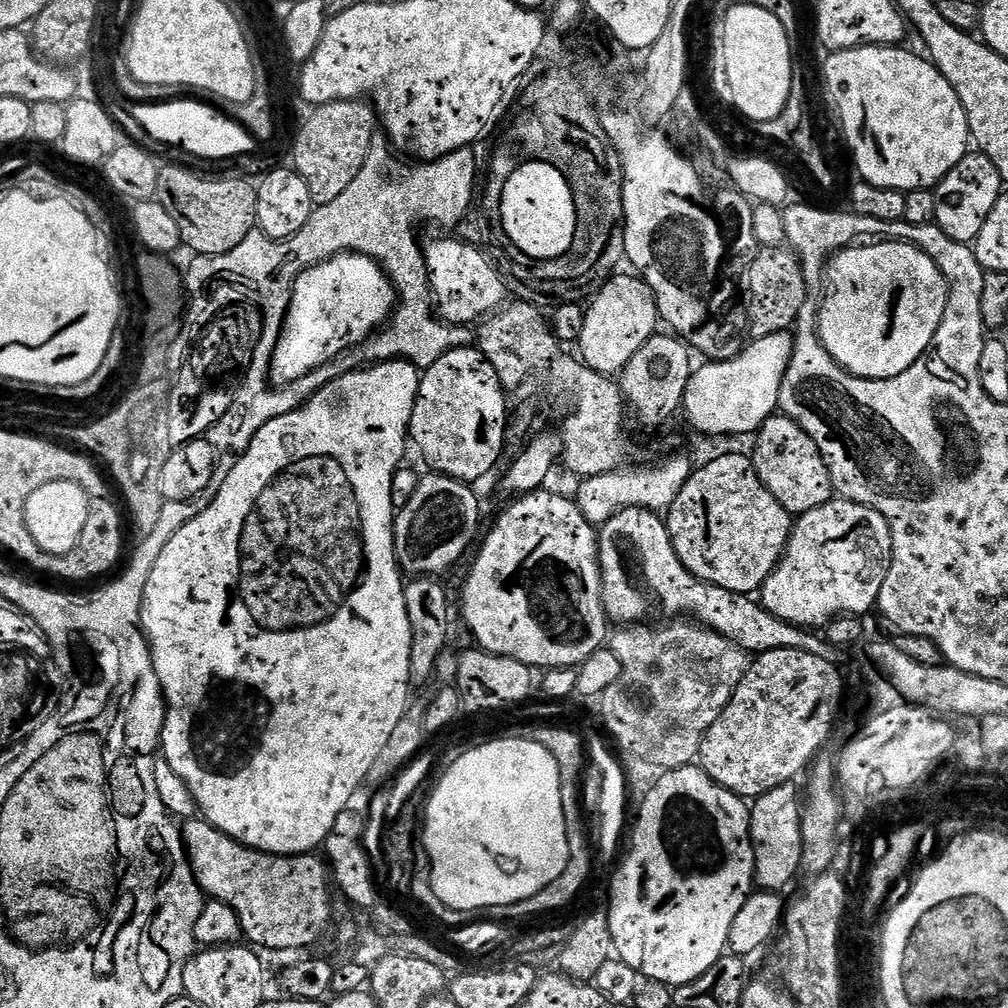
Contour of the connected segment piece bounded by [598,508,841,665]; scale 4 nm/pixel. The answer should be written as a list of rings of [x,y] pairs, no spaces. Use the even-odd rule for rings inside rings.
[[[628,508],[614,514],[605,524],[598,528],[600,541],[600,597],[604,603],[604,612],[609,621],[620,626],[631,626],[637,622],[647,621],[648,616],[664,616],[660,618],[695,618],[705,628],[722,634],[730,642],[734,642],[743,652],[759,654],[778,650],[779,648],[797,648],[814,654],[814,658],[826,658],[826,662],[839,665],[841,649],[830,643],[819,631],[799,628],[785,620],[779,620],[774,614],[764,609],[763,603],[756,604],[751,595],[742,592],[727,592],[690,575],[686,566],[678,558],[674,550],[674,542],[668,533],[668,525],[663,515],[651,512],[649,508]]]

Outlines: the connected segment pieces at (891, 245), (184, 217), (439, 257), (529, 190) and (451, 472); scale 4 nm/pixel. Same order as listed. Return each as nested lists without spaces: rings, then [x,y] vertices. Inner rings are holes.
[[[877,241],[869,243],[870,246],[863,244],[851,245],[847,248],[839,249],[827,263],[828,280],[831,283],[832,298],[826,299],[821,308],[817,311],[817,332],[824,348],[840,364],[841,368],[847,369],[849,373],[856,377],[864,377],[867,380],[889,380],[904,373],[922,356],[929,348],[934,334],[937,333],[938,326],[941,325],[942,315],[945,313],[946,302],[948,301],[948,280],[942,274],[940,268],[934,265],[934,260],[929,255],[912,244],[900,241]]]
[[[161,167],[155,199],[178,222],[180,243],[198,256],[226,254],[256,228],[256,190],[244,180],[215,180],[188,168]]]
[[[432,240],[423,245],[423,250],[439,319],[449,324],[472,326],[505,303],[504,280],[499,270],[474,245],[464,240]]]
[[[552,162],[523,164],[510,175],[509,181],[505,184],[505,193],[502,194],[501,216],[507,243],[517,247],[522,254],[529,255],[534,260],[567,257],[572,243],[577,243],[578,240],[575,200],[567,184],[567,175],[564,172],[560,173],[556,168],[558,168],[557,165]]]
[[[479,347],[455,348],[442,354],[434,366],[423,369],[408,430],[411,443],[420,447],[433,473],[465,482],[479,482],[484,474],[493,470],[494,464],[502,460],[505,451],[510,405],[504,401],[504,396],[506,389],[500,385],[494,366],[490,366]]]

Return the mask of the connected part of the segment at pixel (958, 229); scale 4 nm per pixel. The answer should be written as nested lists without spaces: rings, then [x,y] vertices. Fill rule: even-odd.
[[[969,151],[967,156],[942,178],[934,189],[936,201],[936,225],[954,242],[971,245],[982,234],[982,226],[986,226],[986,218],[990,218],[990,210],[994,210],[994,202],[998,202],[1002,191],[1002,181],[998,174],[998,166],[990,162],[983,152]]]

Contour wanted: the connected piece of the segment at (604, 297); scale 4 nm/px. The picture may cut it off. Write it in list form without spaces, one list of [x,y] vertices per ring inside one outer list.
[[[616,274],[601,287],[587,305],[584,325],[578,341],[579,355],[583,363],[596,372],[619,374],[624,367],[642,350],[642,346],[652,336],[657,335],[658,313],[656,296],[652,288],[639,275],[622,276]]]

